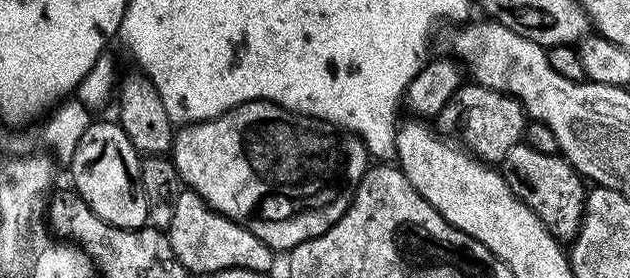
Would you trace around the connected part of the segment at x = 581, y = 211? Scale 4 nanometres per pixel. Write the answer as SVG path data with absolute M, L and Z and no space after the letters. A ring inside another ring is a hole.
M522 143L511 147L499 163L499 172L511 187L511 191L545 224L558 239L577 236L581 217L585 214L587 185L580 173L560 155L543 155ZM566 237L566 238L565 238Z

